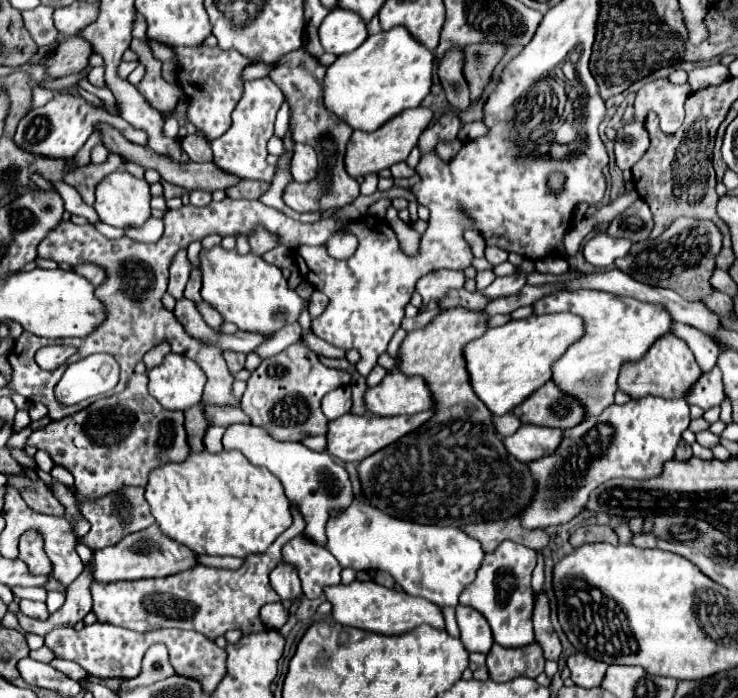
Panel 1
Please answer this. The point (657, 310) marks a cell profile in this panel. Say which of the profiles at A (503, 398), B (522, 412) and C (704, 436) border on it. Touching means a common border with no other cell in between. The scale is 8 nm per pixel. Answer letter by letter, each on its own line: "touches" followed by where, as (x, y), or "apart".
A: touches (570, 344)
B: touches (571, 395)
C: apart

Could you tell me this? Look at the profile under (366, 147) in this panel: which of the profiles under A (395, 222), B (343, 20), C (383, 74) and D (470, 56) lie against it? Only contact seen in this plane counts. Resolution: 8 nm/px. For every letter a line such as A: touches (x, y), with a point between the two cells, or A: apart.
A: apart
B: apart
C: touches (387, 121)
D: apart

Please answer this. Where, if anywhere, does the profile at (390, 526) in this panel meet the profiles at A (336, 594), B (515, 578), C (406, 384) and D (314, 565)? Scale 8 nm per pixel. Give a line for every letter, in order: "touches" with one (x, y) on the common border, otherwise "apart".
A: touches (419, 596)
B: touches (472, 580)
C: apart
D: touches (333, 556)

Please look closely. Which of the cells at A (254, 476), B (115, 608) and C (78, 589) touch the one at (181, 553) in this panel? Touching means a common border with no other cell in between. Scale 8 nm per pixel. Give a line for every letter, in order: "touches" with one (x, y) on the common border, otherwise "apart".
A: touches (176, 540)
B: touches (145, 578)
C: touches (90, 567)

